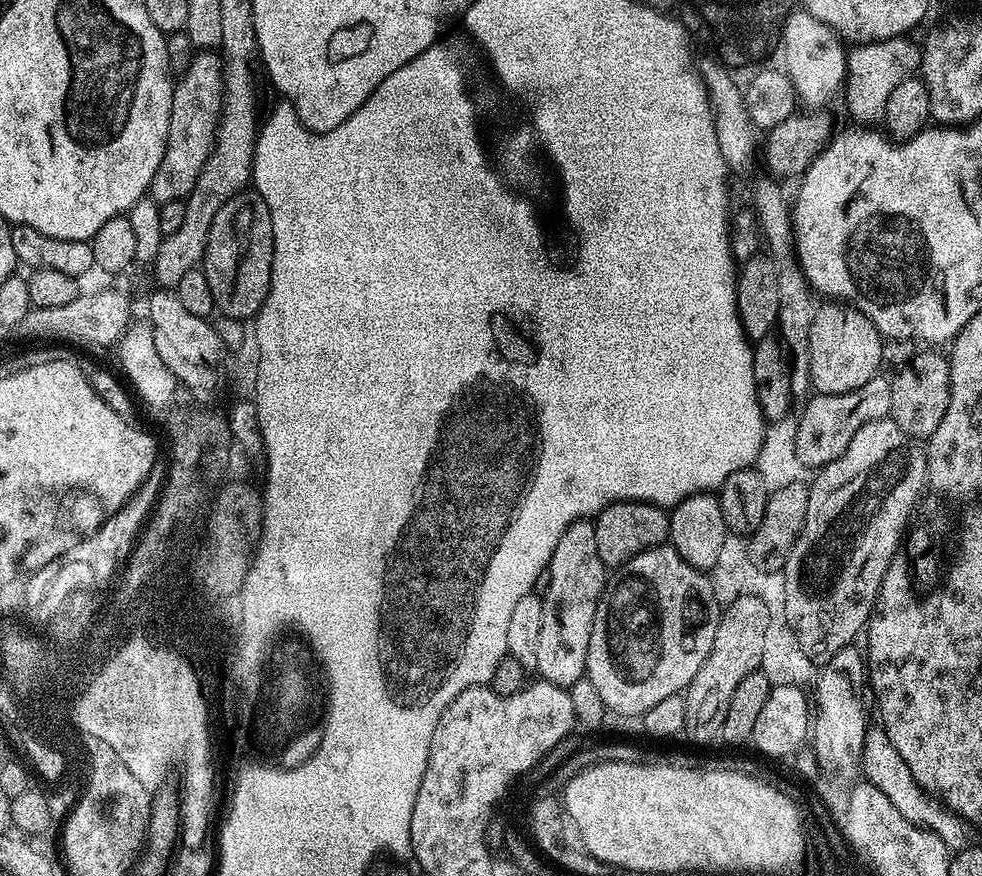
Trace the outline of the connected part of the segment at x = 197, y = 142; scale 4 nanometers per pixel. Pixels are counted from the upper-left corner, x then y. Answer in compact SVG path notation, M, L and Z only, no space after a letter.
M212 50L197 51L188 69L175 81L172 90L168 141L164 147L162 162L152 179L151 199L165 204L171 200L184 200L194 190L198 174L202 174L202 166L208 161L208 155L216 145L216 126L222 111L223 94L221 57Z

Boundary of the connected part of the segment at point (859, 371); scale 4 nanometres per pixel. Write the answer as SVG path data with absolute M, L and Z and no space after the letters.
M824 302L814 314L809 346L811 387L819 394L846 394L866 386L881 371L886 341L859 308L848 302Z

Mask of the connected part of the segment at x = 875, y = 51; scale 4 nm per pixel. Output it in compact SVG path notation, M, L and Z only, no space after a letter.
M896 36L878 43L855 45L848 52L848 75L845 77L846 106L855 123L872 126L883 121L886 102L899 82L911 79L923 65L921 47L908 36Z

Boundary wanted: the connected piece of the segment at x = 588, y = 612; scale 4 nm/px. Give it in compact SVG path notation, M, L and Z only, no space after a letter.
M588 518L573 521L572 524L566 526L562 536L558 538L558 544L554 546L554 554L546 569L548 589L542 592L542 626L538 626L538 642L536 643L538 662L535 671L539 679L548 680L560 688L568 688L574 682L578 682L578 678L586 675L592 623L594 614L598 610L600 596L604 592L605 579L606 566L602 558L598 558L595 523Z

